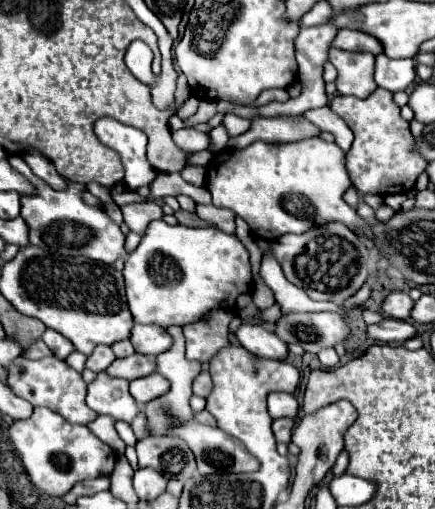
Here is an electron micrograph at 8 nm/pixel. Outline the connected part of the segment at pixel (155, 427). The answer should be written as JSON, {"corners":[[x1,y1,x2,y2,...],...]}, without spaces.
{"corners":[[167,327,167,333,173,337,173,345,171,345,169,351,157,355,155,361,157,361,157,373,161,373,171,383,171,389,163,397,157,397,157,399,145,403,145,407,143,407,143,413,147,417,147,425,149,425,151,435,173,435,175,427,185,425,187,421,191,421,195,417,193,409,189,407,189,399,193,395,191,393,191,381,201,371,201,363,189,361,185,357,185,339,183,339,183,329,181,327]]}

